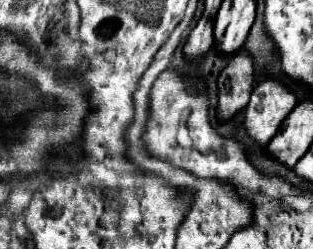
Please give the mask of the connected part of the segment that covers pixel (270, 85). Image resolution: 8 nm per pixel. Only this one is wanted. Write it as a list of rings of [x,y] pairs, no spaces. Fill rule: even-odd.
[[[272,79],[258,83],[242,119],[248,137],[258,147],[266,147],[294,105],[296,97],[284,83]]]

